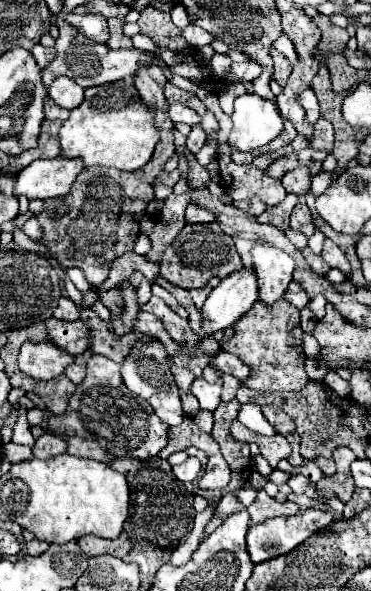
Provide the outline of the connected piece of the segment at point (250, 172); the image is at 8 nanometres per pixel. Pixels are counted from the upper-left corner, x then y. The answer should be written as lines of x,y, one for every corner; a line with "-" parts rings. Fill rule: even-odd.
228,144
220,146
218,164
220,164
220,178
224,182
224,188
234,202
246,200
252,194
256,194
268,206
274,206
286,198
286,190
280,178
270,178
262,168
254,164
236,164
230,158

